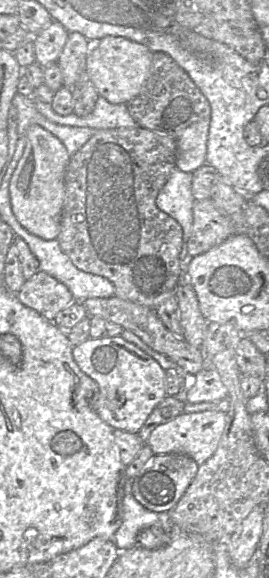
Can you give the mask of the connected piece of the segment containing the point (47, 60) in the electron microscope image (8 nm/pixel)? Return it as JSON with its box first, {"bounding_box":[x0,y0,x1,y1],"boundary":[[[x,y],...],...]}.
{"bounding_box":[33,21,69,68],"boundary":[[[53,21],[37,36],[33,36],[35,62],[45,68],[57,63],[67,42],[69,32],[62,24]]]}

